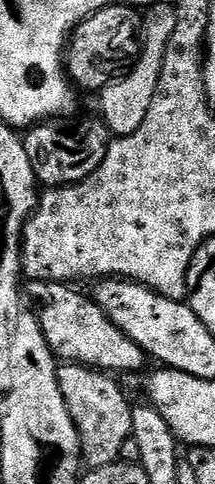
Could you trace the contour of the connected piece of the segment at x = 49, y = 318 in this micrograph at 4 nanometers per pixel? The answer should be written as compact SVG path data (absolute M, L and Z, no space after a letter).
M34 281L29 286L29 298L36 304L38 323L59 360L77 361L107 373L138 371L142 362L147 362L146 352L106 316L104 309L100 309L100 305L89 294L81 295L80 292L73 291L69 282Z

